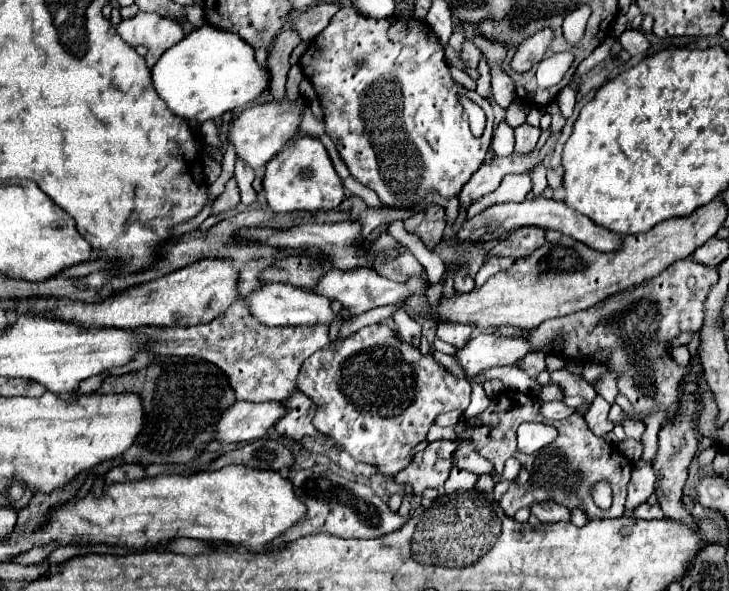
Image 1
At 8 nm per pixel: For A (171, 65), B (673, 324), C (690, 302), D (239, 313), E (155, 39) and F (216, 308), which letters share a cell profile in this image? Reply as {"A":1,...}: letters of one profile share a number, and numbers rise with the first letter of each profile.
{"A":1,"B":2,"C":2,"D":3,"E":4,"F":5}

